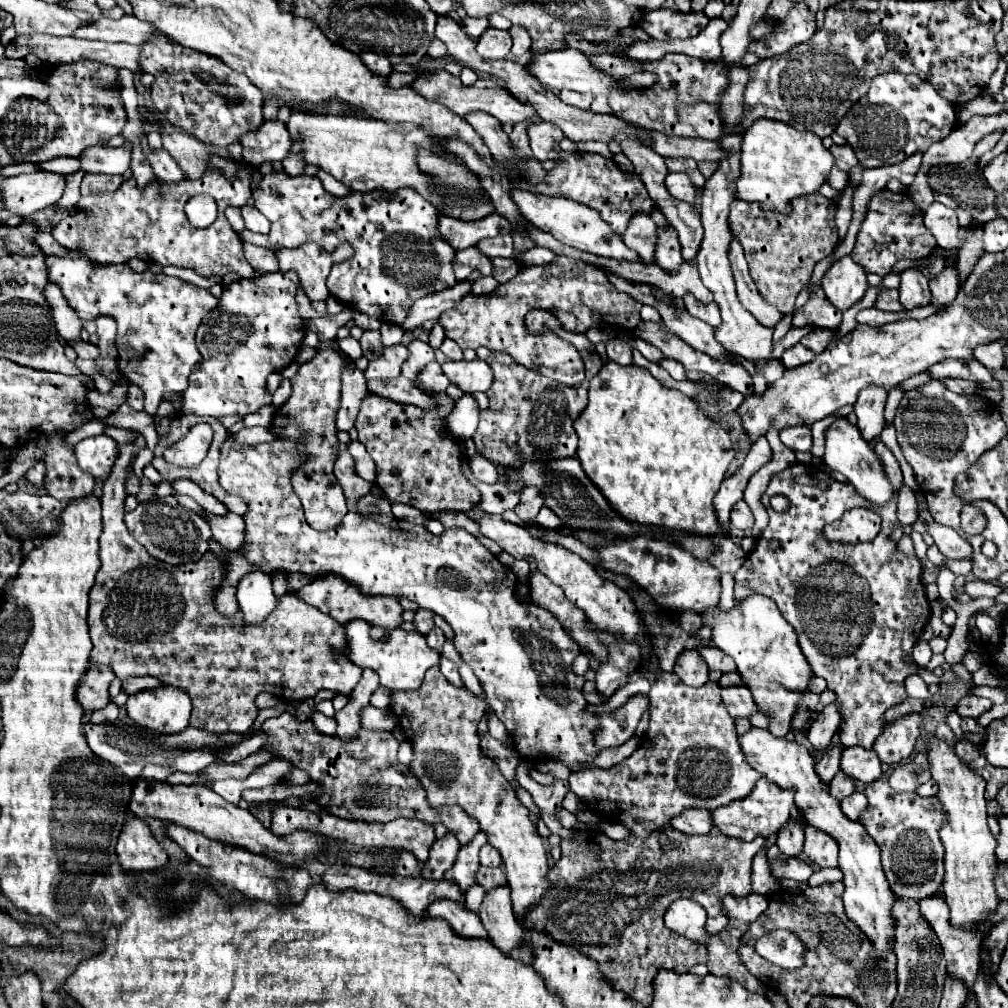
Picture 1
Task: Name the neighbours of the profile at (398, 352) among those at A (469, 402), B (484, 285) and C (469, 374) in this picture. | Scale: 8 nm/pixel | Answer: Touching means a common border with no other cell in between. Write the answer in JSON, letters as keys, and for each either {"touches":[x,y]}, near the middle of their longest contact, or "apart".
{"A":"apart","B":"apart","C":"apart"}

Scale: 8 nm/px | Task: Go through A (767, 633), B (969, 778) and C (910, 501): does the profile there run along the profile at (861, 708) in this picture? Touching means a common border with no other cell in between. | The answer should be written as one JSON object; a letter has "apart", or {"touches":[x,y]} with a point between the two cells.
{"A":{"touches":[787,622]},"B":"apart","C":{"touches":[897,504]}}

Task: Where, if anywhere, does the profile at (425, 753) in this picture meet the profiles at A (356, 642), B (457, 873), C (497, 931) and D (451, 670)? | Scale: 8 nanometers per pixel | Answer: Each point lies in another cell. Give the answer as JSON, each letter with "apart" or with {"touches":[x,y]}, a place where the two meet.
{"A":{"touches":[421,682]},"B":{"touches":[485,834]},"C":{"touches":[510,902]},"D":{"touches":[447,679]}}

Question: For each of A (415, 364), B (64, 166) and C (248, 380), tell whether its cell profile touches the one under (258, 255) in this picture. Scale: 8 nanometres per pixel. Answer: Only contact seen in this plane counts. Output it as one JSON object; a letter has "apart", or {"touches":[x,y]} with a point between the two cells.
{"A":"apart","B":"apart","C":{"touches":[270,272]}}

